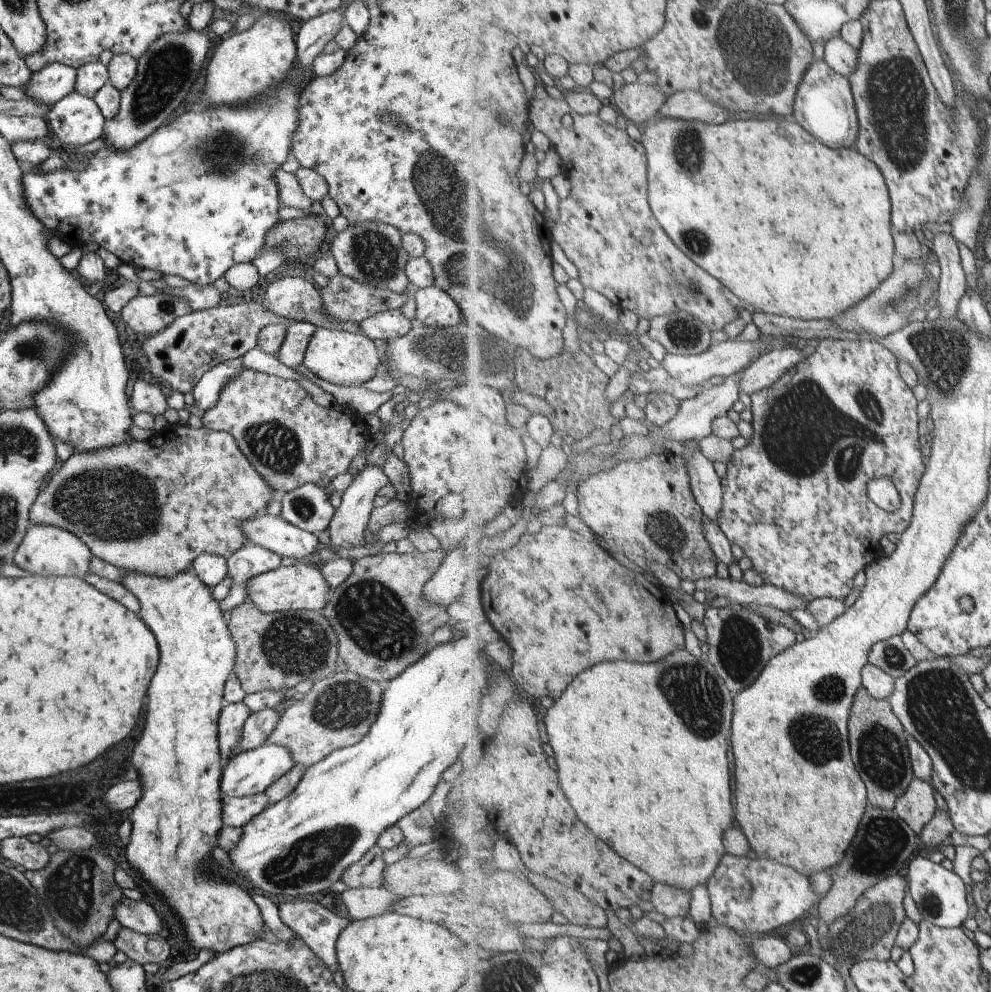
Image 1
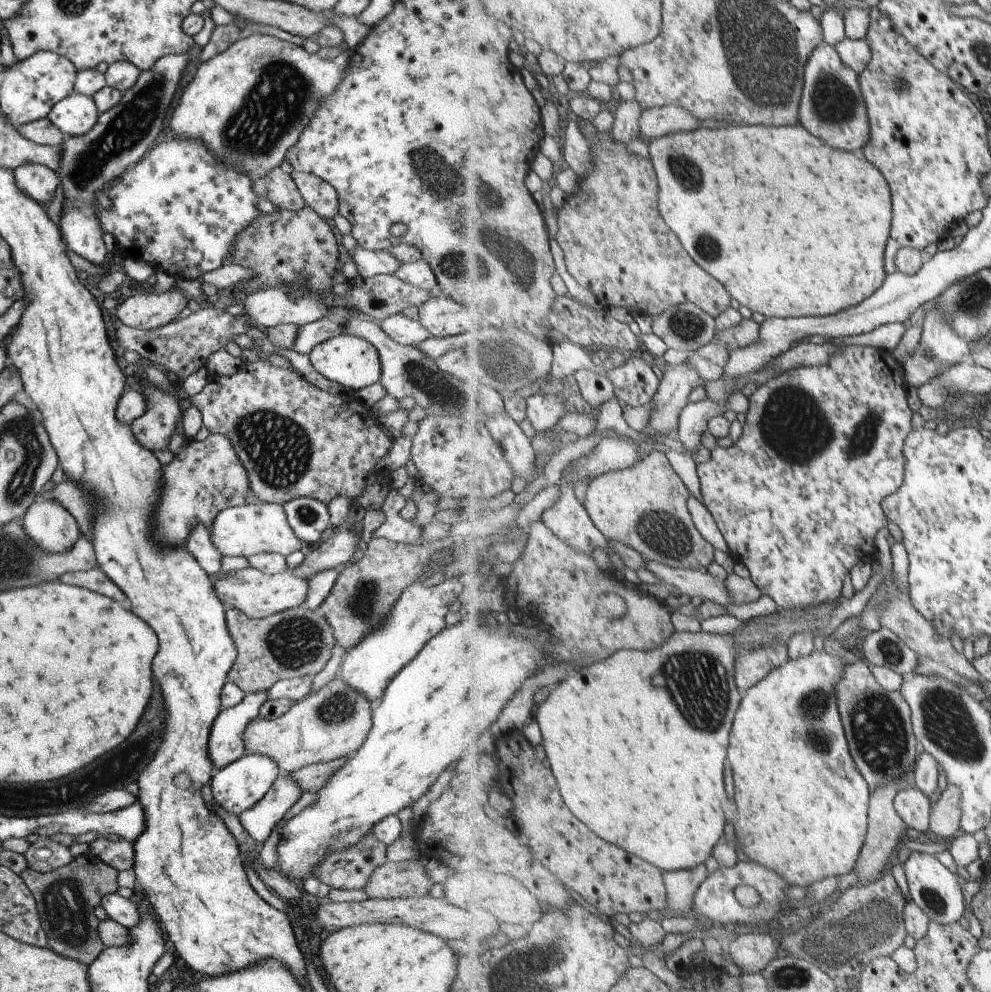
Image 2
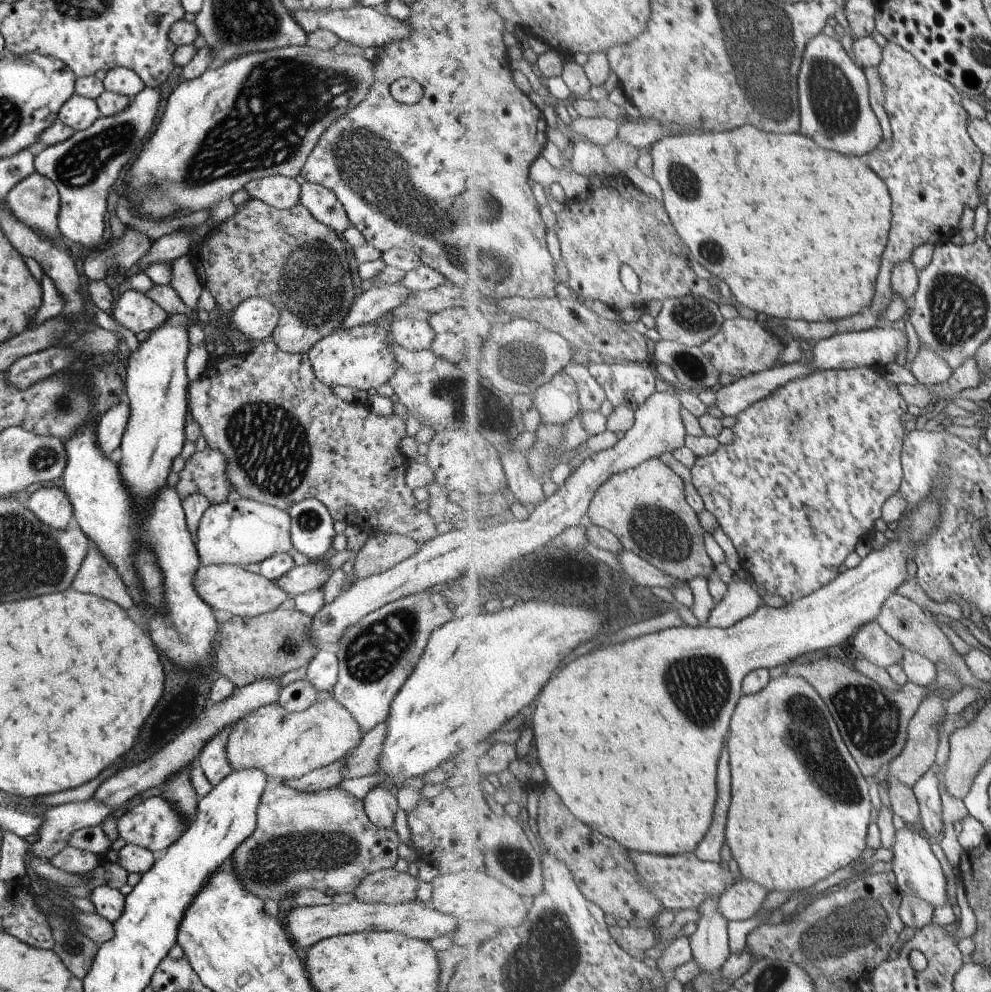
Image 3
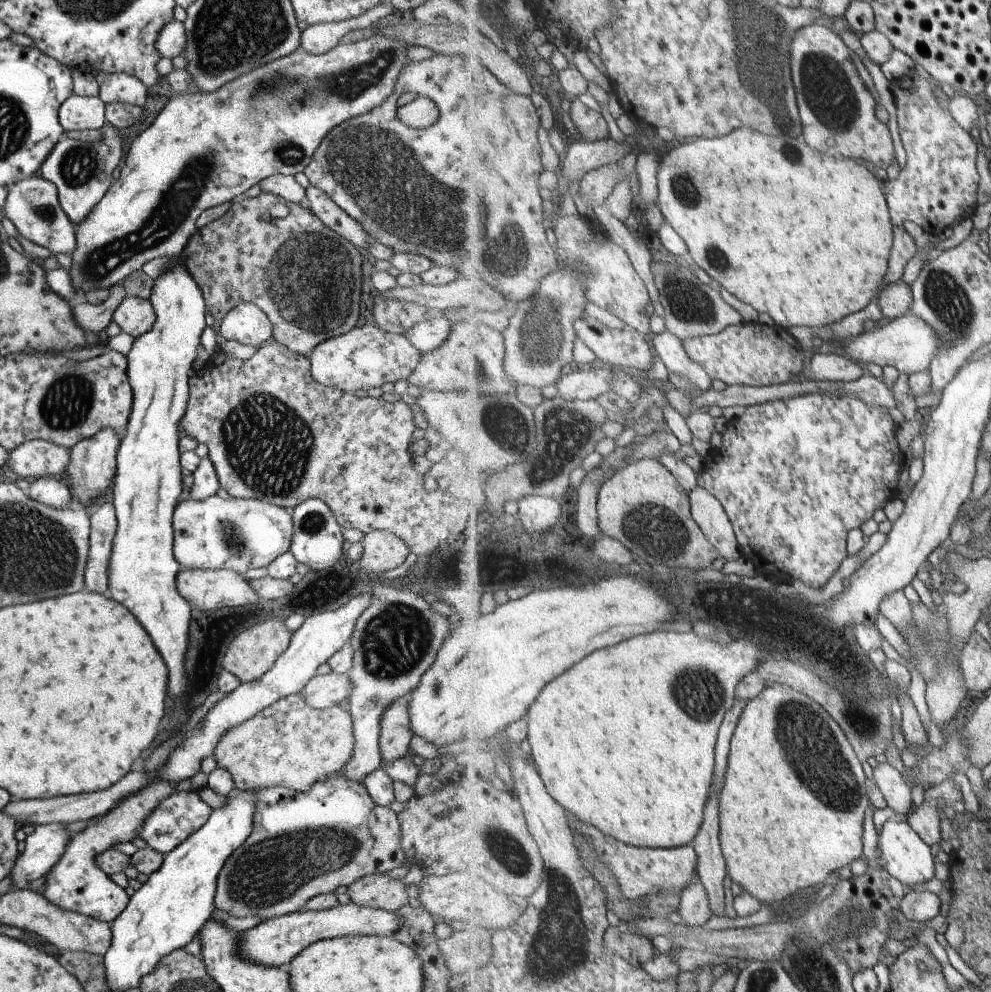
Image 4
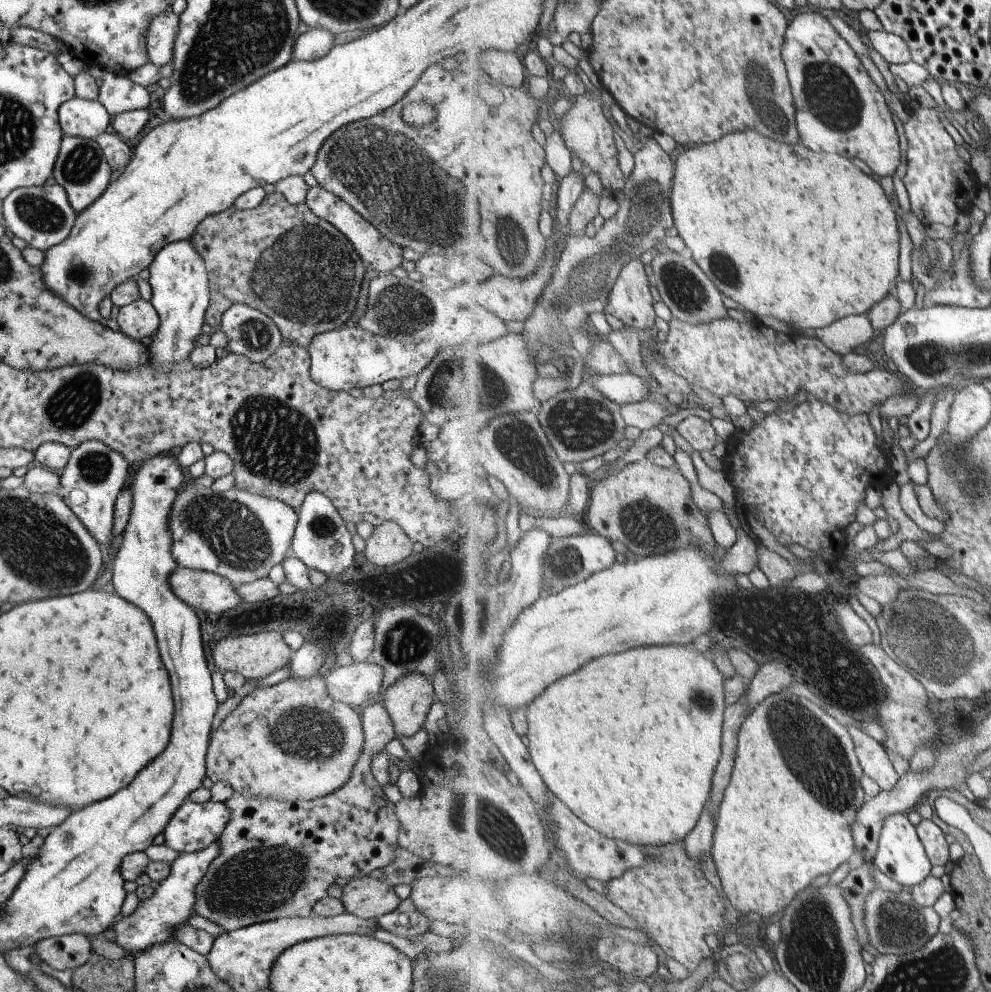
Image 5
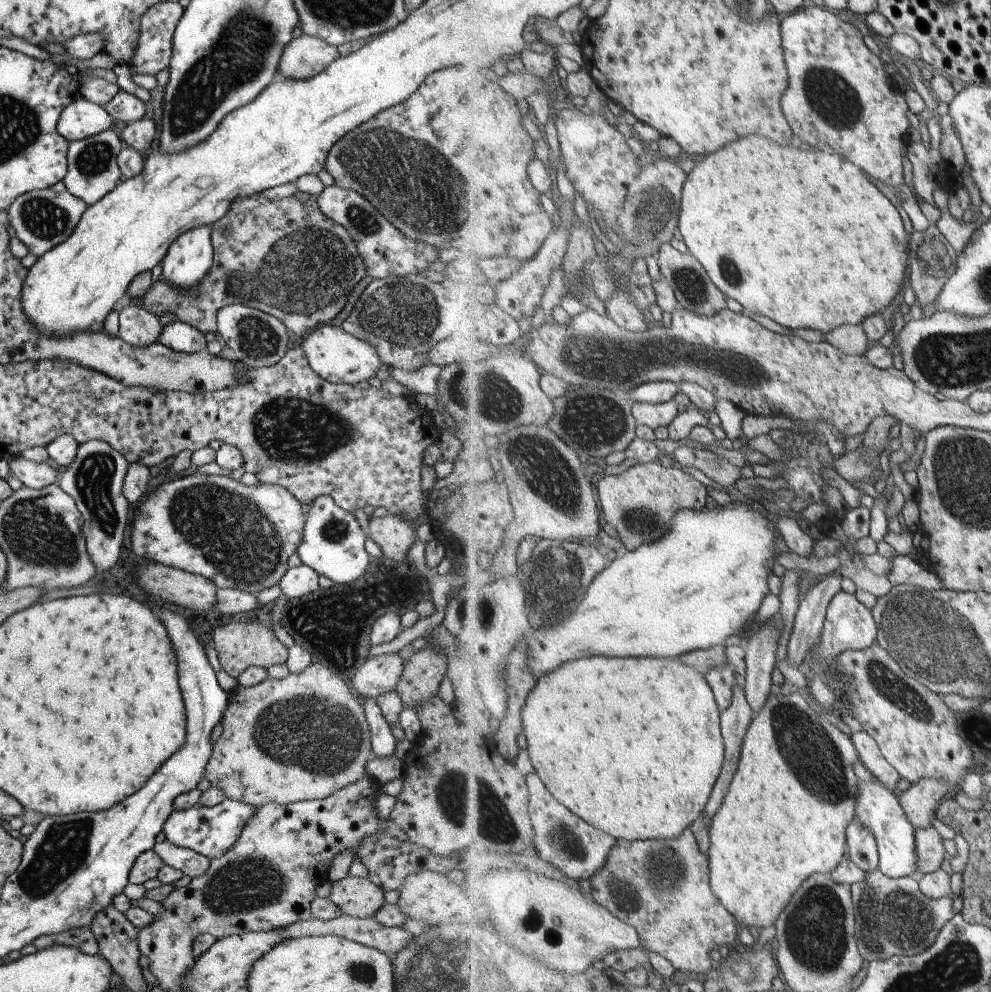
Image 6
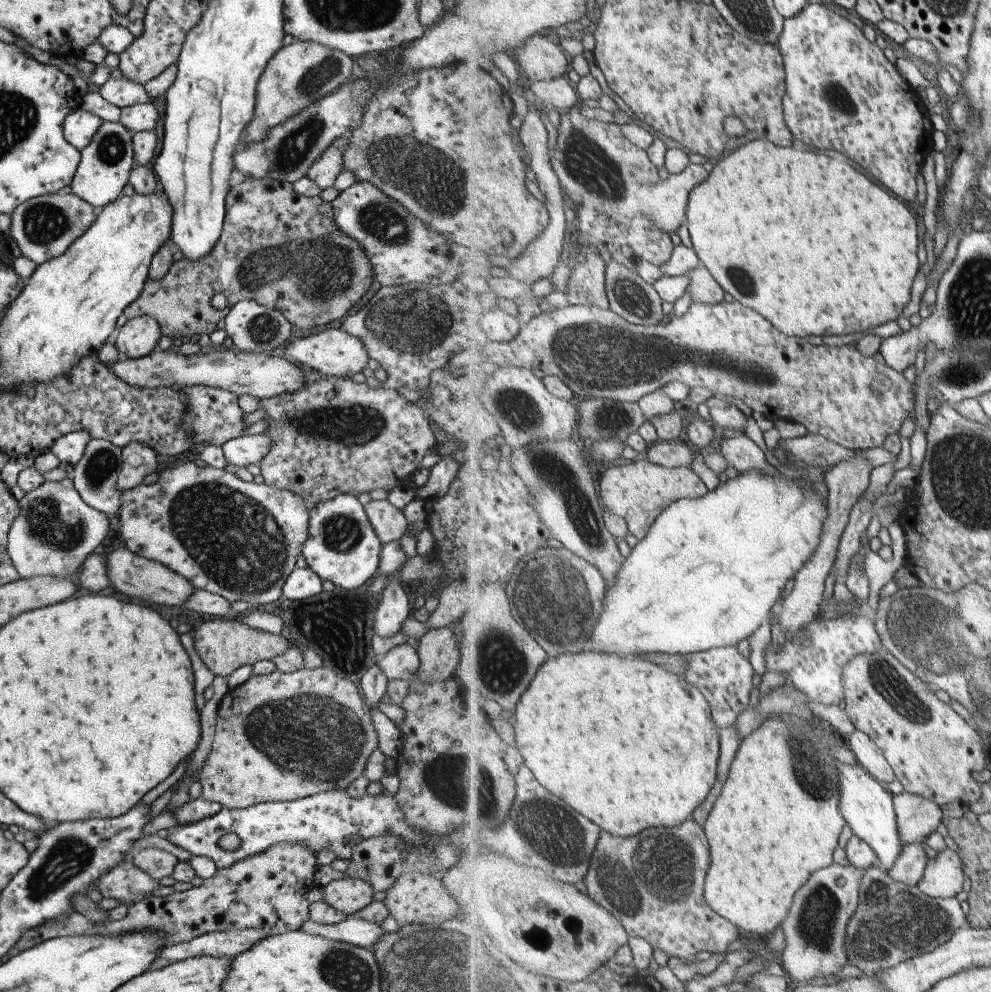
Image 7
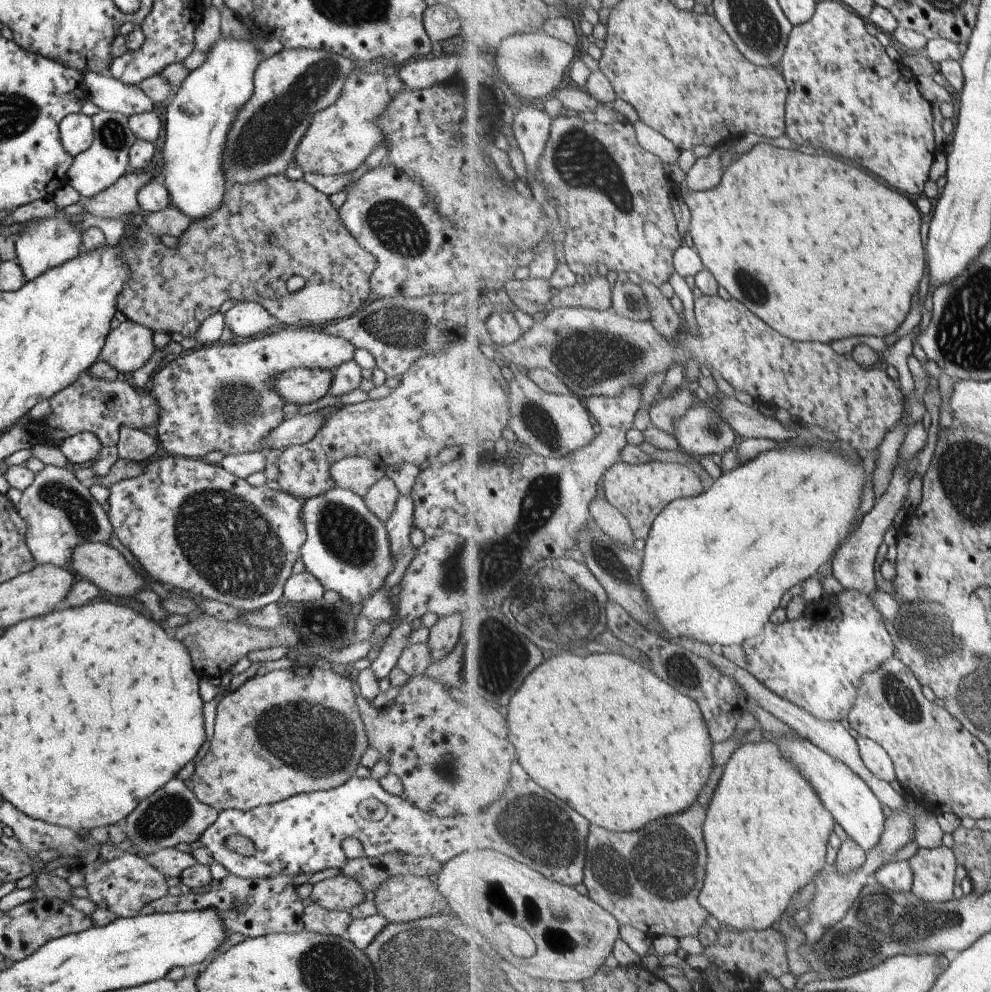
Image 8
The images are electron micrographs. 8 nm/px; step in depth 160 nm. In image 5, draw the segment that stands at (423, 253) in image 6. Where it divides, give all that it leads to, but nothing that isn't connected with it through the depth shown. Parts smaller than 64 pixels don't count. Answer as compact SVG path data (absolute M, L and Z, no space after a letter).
M309 187L304 203L317 216L332 224L351 243L363 264L367 264L373 272L379 275L389 273L401 264L401 247L385 238L370 222L367 222L356 210L343 202L336 194L323 187Z

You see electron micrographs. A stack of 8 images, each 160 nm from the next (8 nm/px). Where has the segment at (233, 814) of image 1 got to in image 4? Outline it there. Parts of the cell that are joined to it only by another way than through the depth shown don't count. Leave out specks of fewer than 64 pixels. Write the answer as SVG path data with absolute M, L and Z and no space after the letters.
M376 584L369 606L361 612L349 638L351 668L348 669L349 705L353 730L351 758L335 772L345 780L362 781L373 770L382 769L377 740L383 710L393 700L408 695L417 686L421 674L433 664L435 654L455 620L453 610L443 617L431 610L427 598L405 590L398 591Z

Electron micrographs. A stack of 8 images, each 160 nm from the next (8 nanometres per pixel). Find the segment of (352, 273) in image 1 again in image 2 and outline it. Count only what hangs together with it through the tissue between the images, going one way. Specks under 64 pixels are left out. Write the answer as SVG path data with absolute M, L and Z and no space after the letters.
M357 246L355 250L348 251L348 254L357 268L358 276L363 280L377 275L393 275L400 265L387 250L370 251Z

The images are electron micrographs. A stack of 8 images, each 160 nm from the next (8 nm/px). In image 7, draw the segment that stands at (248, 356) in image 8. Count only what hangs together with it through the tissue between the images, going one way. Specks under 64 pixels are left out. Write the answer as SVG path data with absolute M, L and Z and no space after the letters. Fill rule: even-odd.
M325 328L317 334L295 338L285 344L283 352L285 358L291 358L305 370L317 371L325 376L340 379L359 373L366 366L368 358L361 341L340 328ZM195 385L183 387L184 409L180 416L180 430L190 435L191 446L195 444L213 445L220 447L224 442L235 437L242 437L247 424L243 419L244 412L239 409L236 394L215 387Z

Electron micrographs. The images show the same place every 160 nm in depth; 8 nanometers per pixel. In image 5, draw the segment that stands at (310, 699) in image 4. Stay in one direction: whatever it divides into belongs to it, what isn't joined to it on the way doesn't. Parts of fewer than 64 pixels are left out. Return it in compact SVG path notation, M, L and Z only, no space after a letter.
M369 659L324 672L329 696L354 708L380 696L383 677L384 668Z

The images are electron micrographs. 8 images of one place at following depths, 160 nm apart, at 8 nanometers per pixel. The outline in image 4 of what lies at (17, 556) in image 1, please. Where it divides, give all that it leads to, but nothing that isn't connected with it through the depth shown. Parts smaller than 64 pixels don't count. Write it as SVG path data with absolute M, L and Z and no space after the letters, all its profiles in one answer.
M47 476L33 480L27 486L26 496L33 502L39 502L39 504L55 508L55 510L67 508L71 500L71 492L68 487L61 484L59 480Z

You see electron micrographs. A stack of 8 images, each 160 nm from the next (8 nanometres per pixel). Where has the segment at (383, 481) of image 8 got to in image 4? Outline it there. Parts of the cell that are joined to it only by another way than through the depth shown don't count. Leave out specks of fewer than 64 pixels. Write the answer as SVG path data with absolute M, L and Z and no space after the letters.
M376 529L361 539L363 553L358 560L359 570L379 573L393 570L405 562L410 553L405 542L390 531Z

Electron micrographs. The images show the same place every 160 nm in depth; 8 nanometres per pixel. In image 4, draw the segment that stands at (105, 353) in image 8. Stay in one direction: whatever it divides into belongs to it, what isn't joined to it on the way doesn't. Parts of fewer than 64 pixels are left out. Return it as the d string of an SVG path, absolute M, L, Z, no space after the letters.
M125 296L115 308L112 322L121 329L122 333L135 339L152 328L155 314L148 299Z

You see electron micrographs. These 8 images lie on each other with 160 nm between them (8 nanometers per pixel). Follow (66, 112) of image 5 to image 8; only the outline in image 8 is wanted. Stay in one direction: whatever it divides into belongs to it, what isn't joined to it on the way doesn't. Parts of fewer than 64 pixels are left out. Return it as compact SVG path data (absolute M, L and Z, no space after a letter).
M71 113L58 122L58 137L63 150L72 158L87 150L92 141L92 120L83 113Z

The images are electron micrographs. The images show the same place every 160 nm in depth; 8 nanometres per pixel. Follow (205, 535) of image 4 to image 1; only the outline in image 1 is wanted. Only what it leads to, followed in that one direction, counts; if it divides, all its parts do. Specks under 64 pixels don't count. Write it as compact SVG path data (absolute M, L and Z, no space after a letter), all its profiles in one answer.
M265 513L263 516L251 516L243 522L239 522L239 530L250 541L249 543L259 545L280 557L303 558L321 547L317 535L289 524L281 518L281 515L271 516L271 514Z

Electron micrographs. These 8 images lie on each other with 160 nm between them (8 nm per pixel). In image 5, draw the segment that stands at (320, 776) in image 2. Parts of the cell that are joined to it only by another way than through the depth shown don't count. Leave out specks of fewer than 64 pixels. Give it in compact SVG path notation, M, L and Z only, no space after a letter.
M405 673L395 679L385 690L382 696L386 713L394 726L394 736L411 736L420 727L431 703L437 699L432 679L419 673Z

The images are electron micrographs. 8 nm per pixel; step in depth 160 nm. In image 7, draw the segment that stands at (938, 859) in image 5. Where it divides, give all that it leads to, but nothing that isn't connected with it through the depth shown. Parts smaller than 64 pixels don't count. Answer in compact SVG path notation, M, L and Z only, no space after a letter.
M913 843L905 846L898 860L887 871L897 882L918 886L925 874L928 860L923 846Z

